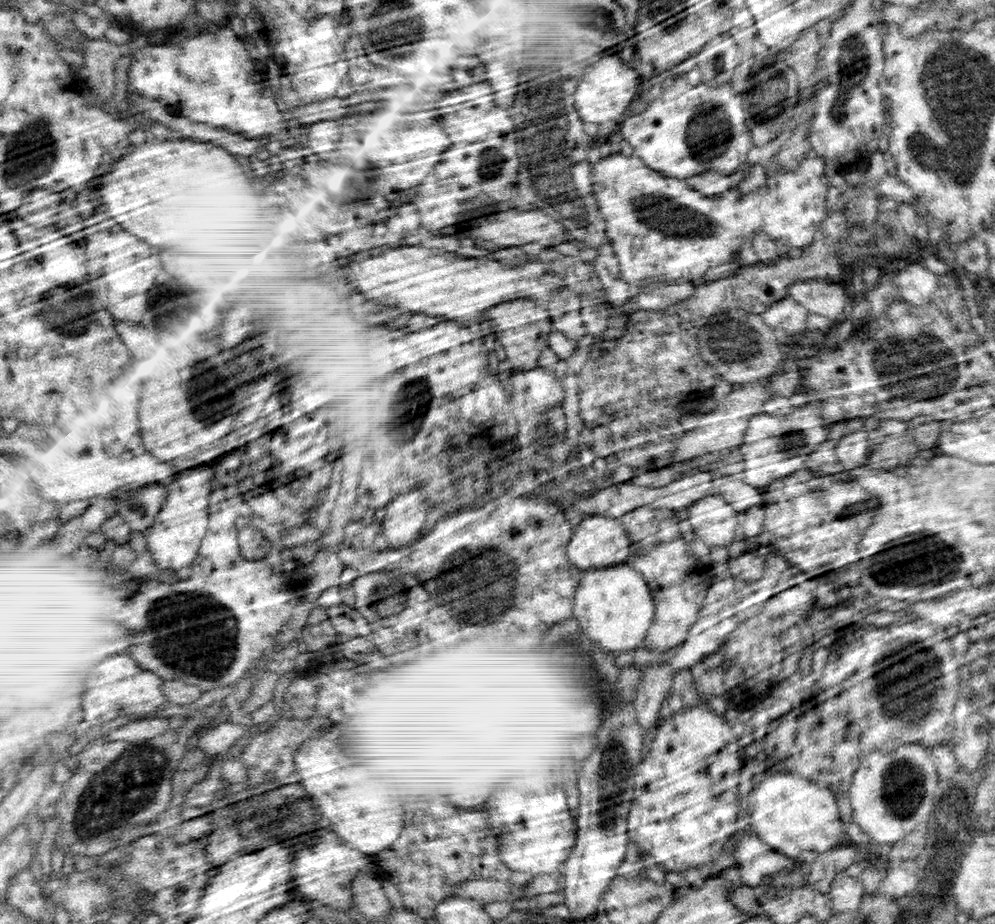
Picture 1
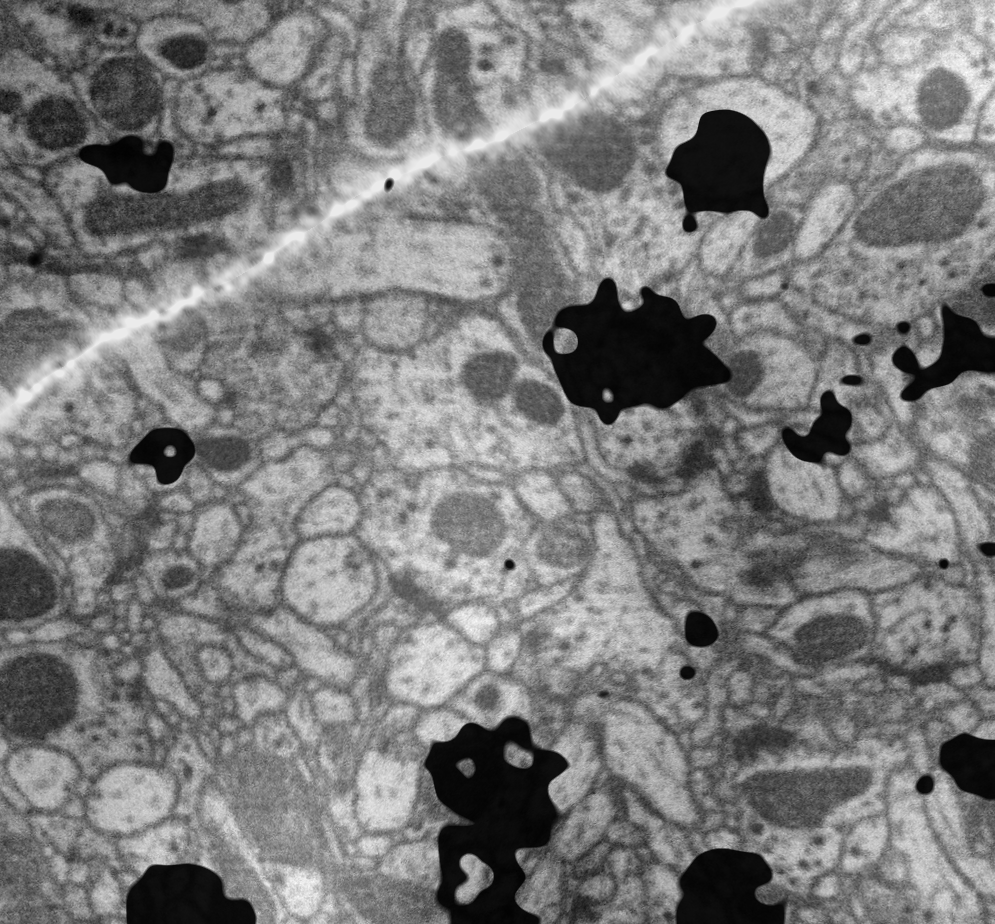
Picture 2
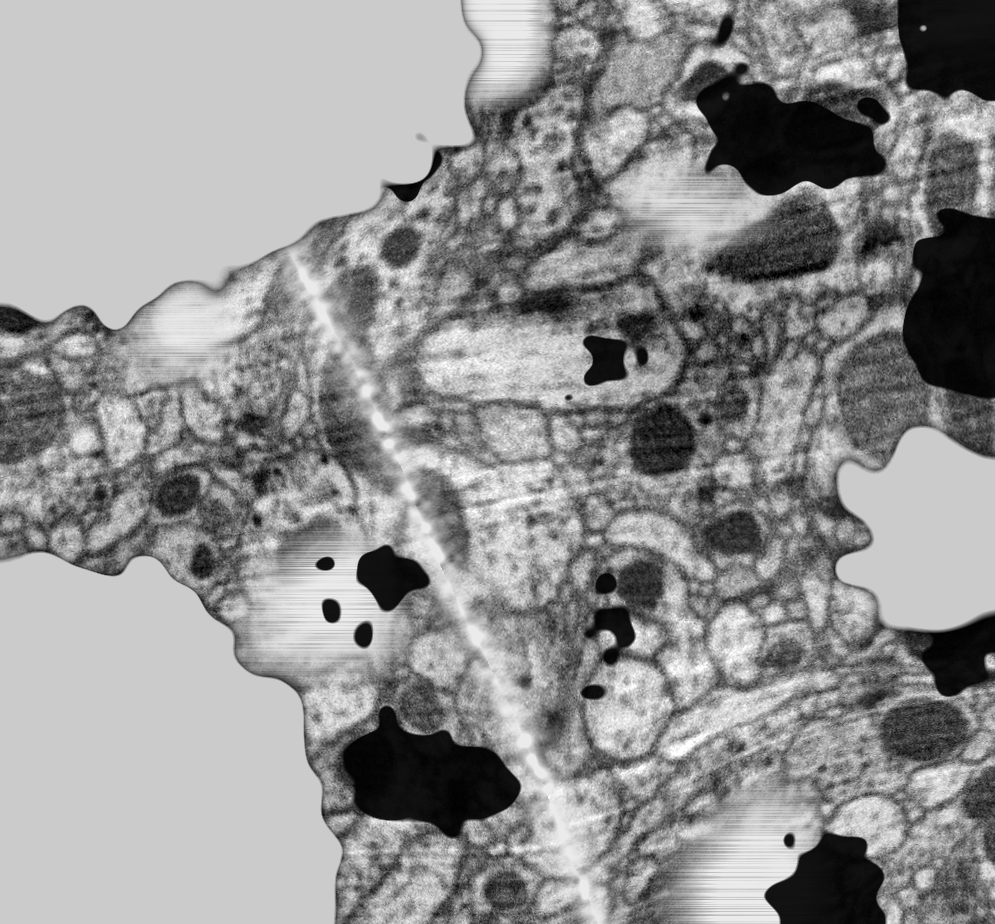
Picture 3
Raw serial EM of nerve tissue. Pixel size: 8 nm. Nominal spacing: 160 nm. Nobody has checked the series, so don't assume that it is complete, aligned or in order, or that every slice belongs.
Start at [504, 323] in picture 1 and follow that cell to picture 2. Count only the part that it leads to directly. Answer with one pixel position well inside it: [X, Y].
[394, 321]

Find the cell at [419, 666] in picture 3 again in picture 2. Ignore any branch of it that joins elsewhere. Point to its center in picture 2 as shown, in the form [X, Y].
[538, 490]

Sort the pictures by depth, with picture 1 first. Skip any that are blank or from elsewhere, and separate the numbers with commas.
1, 2, 3

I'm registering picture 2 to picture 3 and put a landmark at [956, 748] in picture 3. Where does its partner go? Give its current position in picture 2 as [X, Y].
[2, 730]

